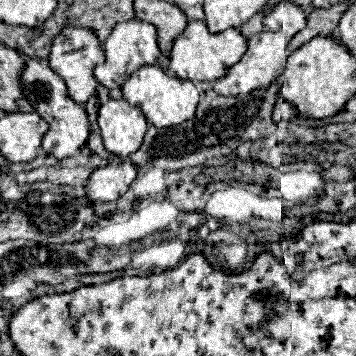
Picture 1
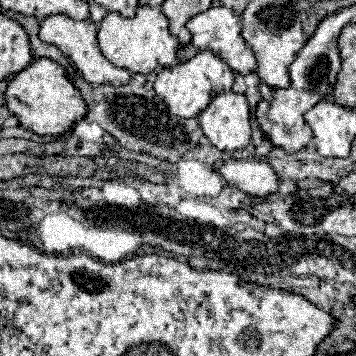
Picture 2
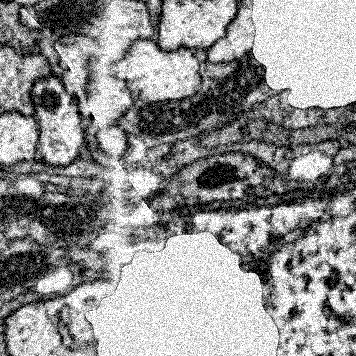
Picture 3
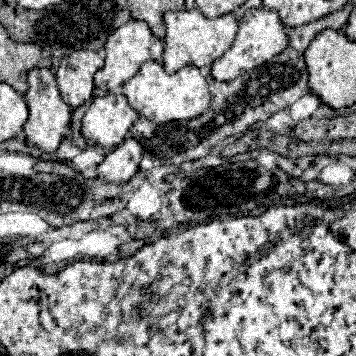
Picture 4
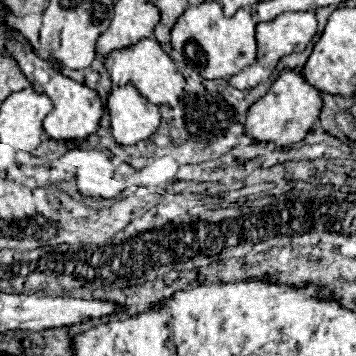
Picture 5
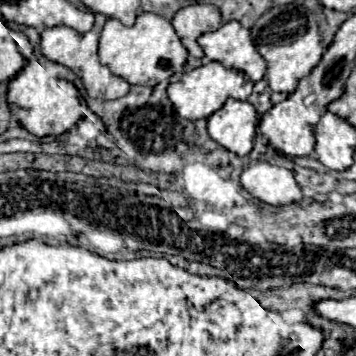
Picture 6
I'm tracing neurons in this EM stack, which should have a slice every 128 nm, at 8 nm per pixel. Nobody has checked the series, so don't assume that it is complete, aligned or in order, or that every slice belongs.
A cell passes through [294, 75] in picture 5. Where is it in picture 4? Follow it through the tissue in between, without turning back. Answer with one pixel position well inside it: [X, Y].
[341, 71]

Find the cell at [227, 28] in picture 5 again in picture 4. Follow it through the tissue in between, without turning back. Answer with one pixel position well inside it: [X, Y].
[192, 40]

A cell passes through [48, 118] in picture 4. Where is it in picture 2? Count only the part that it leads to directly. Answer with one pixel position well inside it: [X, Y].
[313, 73]

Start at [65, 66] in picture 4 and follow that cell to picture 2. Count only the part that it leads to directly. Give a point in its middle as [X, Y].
[270, 26]

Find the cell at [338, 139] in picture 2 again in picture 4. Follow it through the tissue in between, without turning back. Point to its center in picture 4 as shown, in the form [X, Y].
[2, 114]

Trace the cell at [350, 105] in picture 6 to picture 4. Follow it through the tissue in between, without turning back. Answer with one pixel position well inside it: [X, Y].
[6, 61]

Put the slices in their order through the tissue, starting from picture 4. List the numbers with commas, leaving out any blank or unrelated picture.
4, 3, 1, 2, 6, 5

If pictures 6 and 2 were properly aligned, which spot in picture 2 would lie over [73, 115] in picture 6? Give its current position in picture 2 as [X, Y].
[85, 120]

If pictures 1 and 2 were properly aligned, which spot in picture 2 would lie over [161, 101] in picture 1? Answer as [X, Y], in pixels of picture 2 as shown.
[191, 93]

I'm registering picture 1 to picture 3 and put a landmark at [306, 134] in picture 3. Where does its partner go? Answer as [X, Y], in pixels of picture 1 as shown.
[311, 146]

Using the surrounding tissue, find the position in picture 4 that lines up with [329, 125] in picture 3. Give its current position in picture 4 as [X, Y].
[337, 143]

